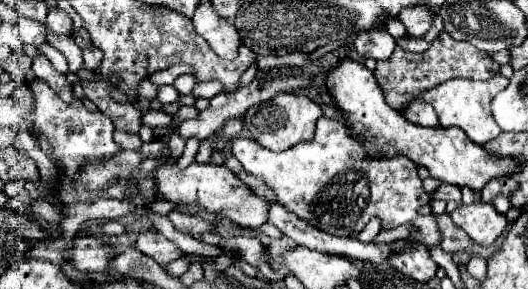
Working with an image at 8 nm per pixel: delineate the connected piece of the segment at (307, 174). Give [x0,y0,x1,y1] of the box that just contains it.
[232,116,442,246]

